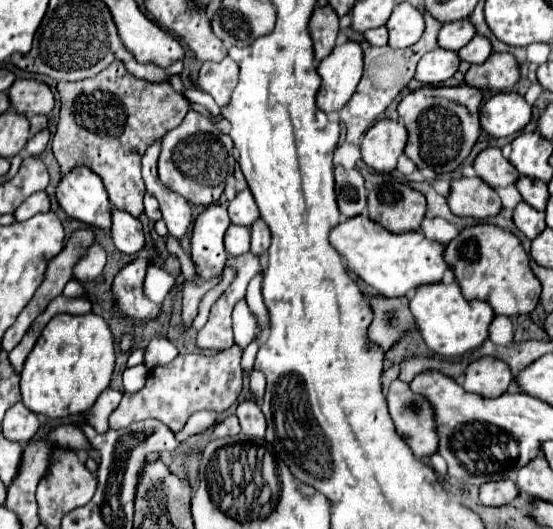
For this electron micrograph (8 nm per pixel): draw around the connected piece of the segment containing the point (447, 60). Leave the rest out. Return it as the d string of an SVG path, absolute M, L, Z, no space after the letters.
M434 49L426 53L416 67L416 81L424 85L440 85L448 81L458 69L458 55L446 49Z

